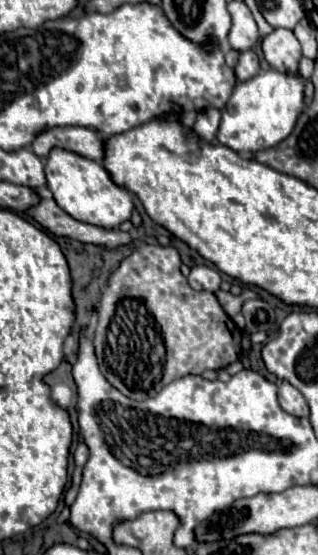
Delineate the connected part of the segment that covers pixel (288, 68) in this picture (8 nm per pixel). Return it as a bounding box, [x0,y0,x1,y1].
[261,29,301,75]

